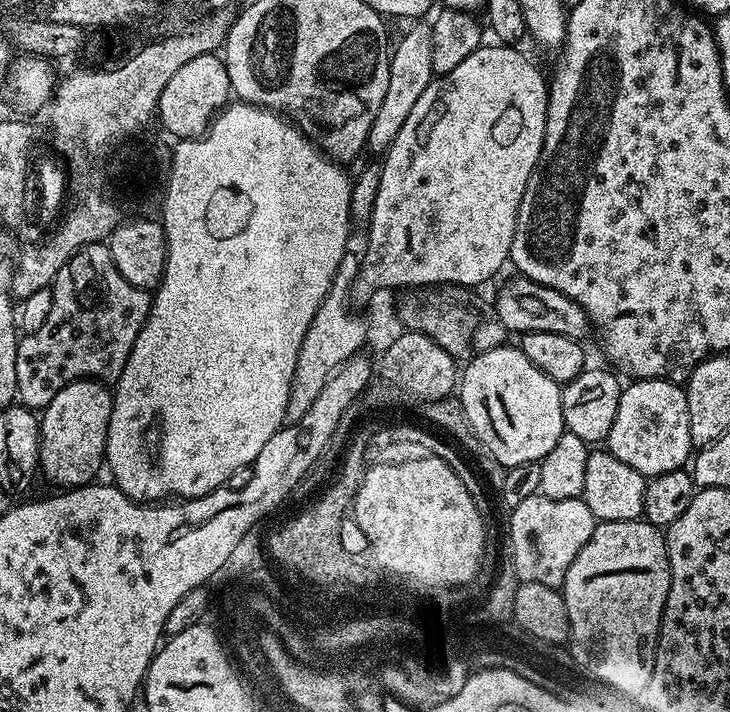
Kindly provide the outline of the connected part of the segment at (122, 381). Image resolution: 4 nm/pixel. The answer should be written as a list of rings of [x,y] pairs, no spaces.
[[[232,102],[216,113],[212,123],[208,125],[208,131],[205,132],[203,136],[196,136],[193,140],[181,140],[175,146],[177,148],[172,152],[172,165],[168,168],[168,181],[166,181],[165,184],[163,181],[162,184],[164,205],[161,206],[160,213],[158,213],[159,219],[164,225],[164,241],[168,247],[166,262],[164,263],[164,273],[162,274],[159,284],[157,284],[154,289],[152,305],[148,311],[148,317],[142,326],[142,330],[138,334],[138,338],[134,338],[134,346],[126,358],[126,366],[122,370],[122,374],[119,378],[114,381],[110,426],[108,427],[108,436],[104,439],[106,468],[107,471],[108,468],[112,471],[113,477],[111,476],[111,479],[117,488],[120,488],[128,497],[137,502],[160,502],[165,498],[204,496],[208,492],[213,492],[215,488],[225,487],[230,478],[230,474],[234,474],[234,470],[238,470],[238,466],[253,464],[258,458],[258,454],[262,454],[262,446],[266,446],[266,442],[270,442],[270,438],[274,438],[274,434],[277,430],[284,427],[286,423],[284,414],[290,400],[290,386],[294,378],[294,366],[298,362],[298,350],[302,350],[302,338],[306,334],[306,330],[310,330],[310,322],[314,318],[314,314],[318,314],[318,306],[326,298],[326,294],[334,282],[334,274],[338,270],[338,266],[342,262],[345,252],[349,251],[348,231],[350,231],[352,225],[354,225],[354,219],[351,214],[353,177],[351,175],[347,176],[347,174],[340,169],[343,167],[341,167],[337,161],[328,159],[316,145],[311,144],[311,142],[302,135],[300,129],[297,128],[291,120],[281,116],[278,112],[272,112],[268,108],[260,108],[257,104]]]

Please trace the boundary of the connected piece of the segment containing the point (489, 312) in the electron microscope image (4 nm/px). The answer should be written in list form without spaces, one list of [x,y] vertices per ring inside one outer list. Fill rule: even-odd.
[[[444,286],[432,300],[432,308],[419,308],[416,304],[399,305],[401,322],[405,329],[426,334],[442,346],[457,362],[467,362],[486,350],[494,350],[509,339],[506,325],[498,318],[491,303],[480,305],[464,286]]]

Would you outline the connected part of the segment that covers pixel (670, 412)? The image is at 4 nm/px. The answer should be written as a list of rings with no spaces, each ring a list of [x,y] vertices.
[[[636,378],[631,382],[629,388],[627,385],[621,391],[618,415],[606,441],[607,451],[622,458],[628,466],[634,466],[645,478],[684,468],[694,452],[684,388],[663,378]]]

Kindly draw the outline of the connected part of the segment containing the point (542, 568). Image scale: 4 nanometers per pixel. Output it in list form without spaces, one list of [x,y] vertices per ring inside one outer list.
[[[537,494],[518,502],[518,506],[511,509],[510,515],[512,515],[508,520],[508,536],[512,539],[510,557],[518,568],[521,581],[563,581],[564,575],[570,570],[570,564],[574,562],[574,558],[578,558],[578,550],[582,550],[582,546],[590,542],[590,534],[594,534],[598,523],[596,515],[592,513],[590,506],[582,498],[555,500],[543,494]]]

